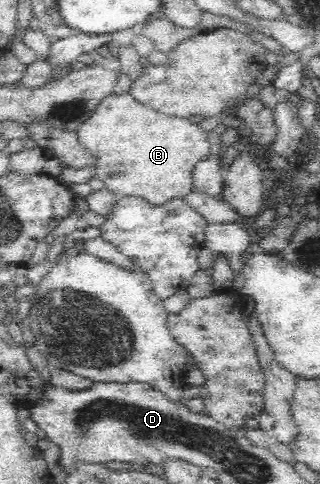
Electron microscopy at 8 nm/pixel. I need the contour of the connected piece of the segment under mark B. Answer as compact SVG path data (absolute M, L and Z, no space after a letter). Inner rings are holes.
M129 92L111 93L77 131L79 142L93 155L96 178L116 197L145 198L159 206L194 191L193 171L215 151L199 124L169 117L139 103Z

